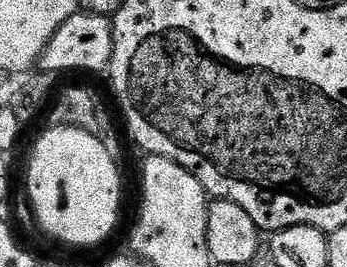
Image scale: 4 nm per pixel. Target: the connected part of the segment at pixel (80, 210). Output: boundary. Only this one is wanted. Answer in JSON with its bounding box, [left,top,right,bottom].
[26,126,122,247]

